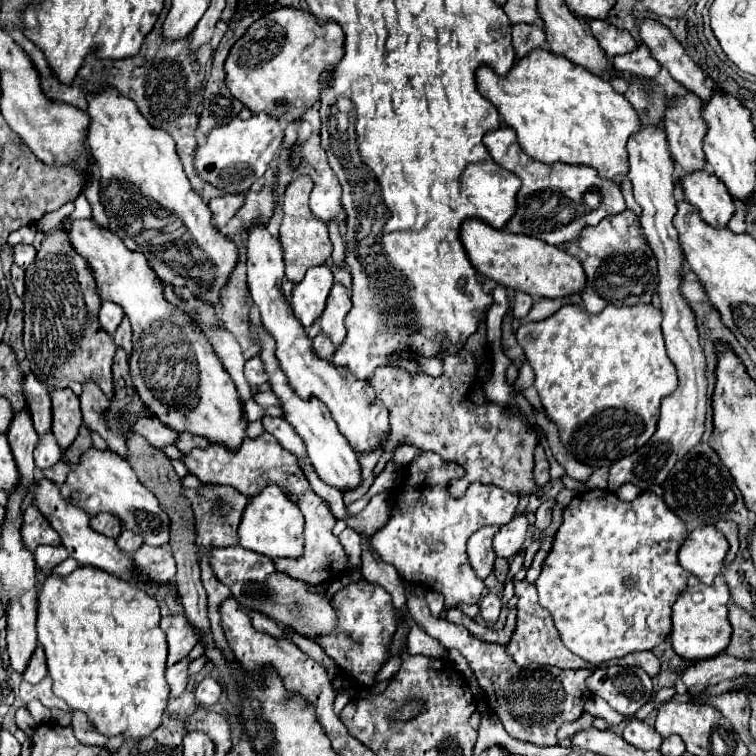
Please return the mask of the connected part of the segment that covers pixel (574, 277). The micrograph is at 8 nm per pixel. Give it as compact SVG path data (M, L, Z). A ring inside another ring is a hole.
M469 219L461 227L461 241L473 267L487 279L499 281L503 287L513 287L537 297L565 297L567 293L581 293L585 287L585 271L571 253L561 247L551 247L541 239L497 231L483 221Z

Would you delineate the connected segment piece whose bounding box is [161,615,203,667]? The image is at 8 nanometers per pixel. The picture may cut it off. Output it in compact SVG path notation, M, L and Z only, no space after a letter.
M167 615L161 617L161 629L167 635L167 643L169 643L169 659L167 659L167 667L175 665L177 661L181 661L183 657L187 657L191 653L191 649L201 641L203 633L197 631L185 615Z

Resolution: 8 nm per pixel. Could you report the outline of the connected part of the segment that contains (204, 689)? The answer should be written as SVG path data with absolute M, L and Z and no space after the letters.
M205 677L205 679L197 685L195 697L197 697L199 705L209 707L209 705L213 705L213 703L217 703L217 701L219 701L221 693L223 693L223 689L221 689L219 681L217 681L215 677Z

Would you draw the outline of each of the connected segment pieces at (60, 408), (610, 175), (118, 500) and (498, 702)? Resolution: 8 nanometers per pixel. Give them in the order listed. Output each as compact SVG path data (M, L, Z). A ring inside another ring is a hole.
M53 389L53 435L59 447L65 451L83 425L79 397L71 389Z
M531 51L505 77L481 67L477 85L481 95L497 107L503 121L515 129L519 145L533 159L589 165L603 179L623 179L627 175L627 141L641 129L641 123L633 105L603 77L563 59L563 55Z
M89 449L83 453L81 463L73 467L67 481L61 485L63 497L71 499L77 507L83 507L85 513L97 515L107 511L121 519L123 529L135 531L143 537L147 545L167 545L169 543L169 517L159 507L155 495L141 485L133 467L113 451Z
M407 581L403 583L405 583L407 607L413 619L445 649L457 649L467 659L481 689L485 691L485 701L489 709L501 719L505 731L517 741L527 741L535 745L557 745L559 725L565 721L577 721L583 713L583 705L587 699L585 679L591 675L591 671L579 669L579 673L567 673L565 669L557 669L549 665L519 667L507 655L507 651L503 651L503 645L479 641L467 629L449 623L447 619L433 617L429 613L427 601L423 597L411 595L413 585L409 585Z

